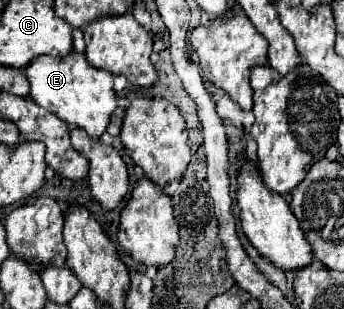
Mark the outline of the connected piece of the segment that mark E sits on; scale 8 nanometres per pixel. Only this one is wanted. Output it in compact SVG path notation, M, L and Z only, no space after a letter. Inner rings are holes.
M71 52L63 60L51 60L49 56L35 58L27 68L25 74L31 84L31 100L65 120L71 128L83 128L89 138L99 140L101 134L109 126L109 118L117 108L117 94L113 92L113 76L95 70L87 64L85 56L79 52Z

